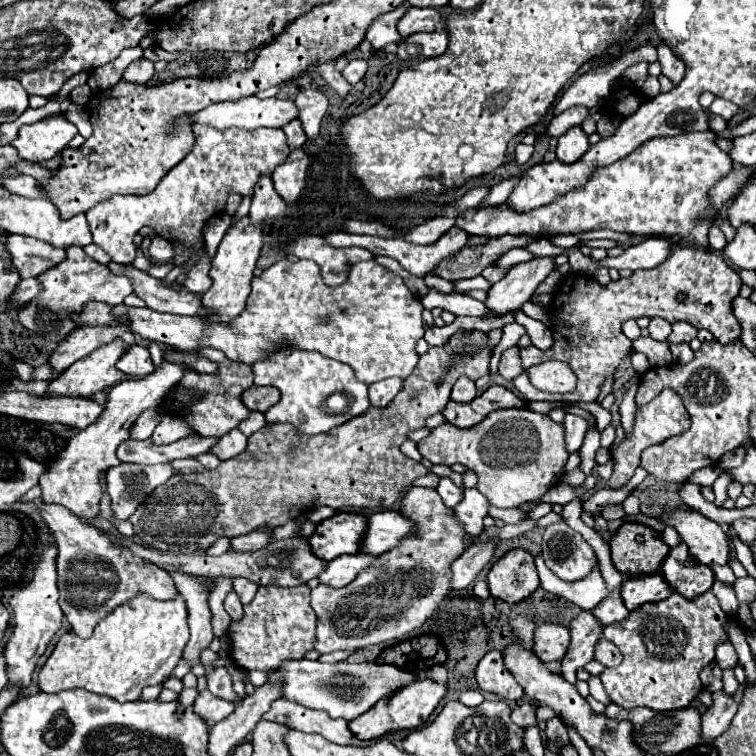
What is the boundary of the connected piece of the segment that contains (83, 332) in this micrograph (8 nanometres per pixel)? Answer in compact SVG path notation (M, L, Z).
M121 325L121 329L113 329L113 327L101 327L101 329L83 327L81 329L79 327L75 331L71 331L71 335L67 335L67 339L55 349L55 353L51 355L49 363L53 365L53 369L57 373L61 373L65 367L69 367L71 363L75 363L79 357L89 355L101 343L107 343L107 341L117 339L117 337L121 337L129 345L135 343L135 337L123 325Z

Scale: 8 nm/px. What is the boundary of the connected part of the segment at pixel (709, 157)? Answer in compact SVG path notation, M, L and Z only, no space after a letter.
M713 131L653 137L627 157L605 167L595 167L585 185L567 191L551 205L543 205L531 213L515 213L515 209L507 209L507 205L473 207L461 213L455 225L469 235L489 237L501 237L503 233L579 235L591 229L613 229L633 235L661 235L667 239L677 235L683 243L711 249L707 245L707 231L715 225L717 213L711 205L709 189L731 171L733 161L719 149Z

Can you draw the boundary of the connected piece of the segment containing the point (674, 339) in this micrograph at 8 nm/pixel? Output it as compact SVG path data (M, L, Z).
M679 321L679 323L673 323L673 333L667 337L667 343L669 345L671 343L683 343L683 341L689 343L691 339L695 339L695 335L697 335L697 327Z

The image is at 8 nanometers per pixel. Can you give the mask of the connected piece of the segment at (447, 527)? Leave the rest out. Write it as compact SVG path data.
M411 487L401 501L401 513L417 523L417 533L405 537L395 549L383 553L373 567L361 571L353 583L343 589L333 589L327 585L317 585L311 591L311 607L317 615L317 633L313 647L319 653L333 653L333 651L357 651L369 645L383 643L387 639L397 639L413 629L421 627L437 609L441 599L449 593L451 571L449 565L455 557L459 557L463 547L465 531L453 519L453 511L443 505L439 493L429 487Z

